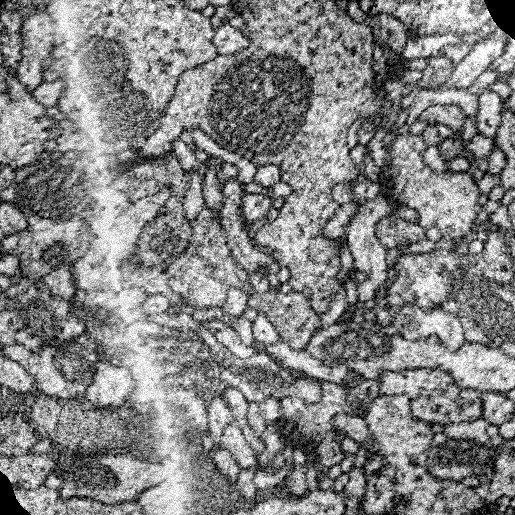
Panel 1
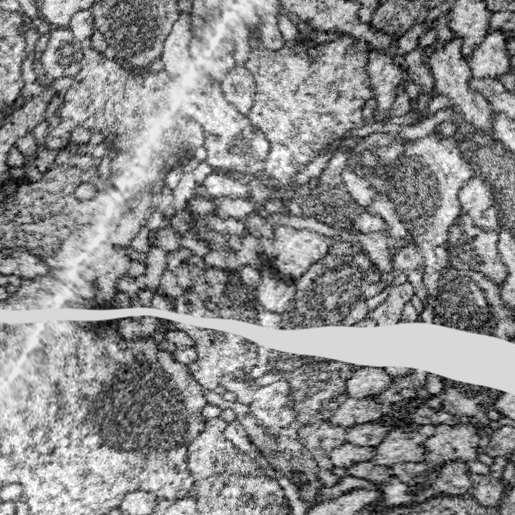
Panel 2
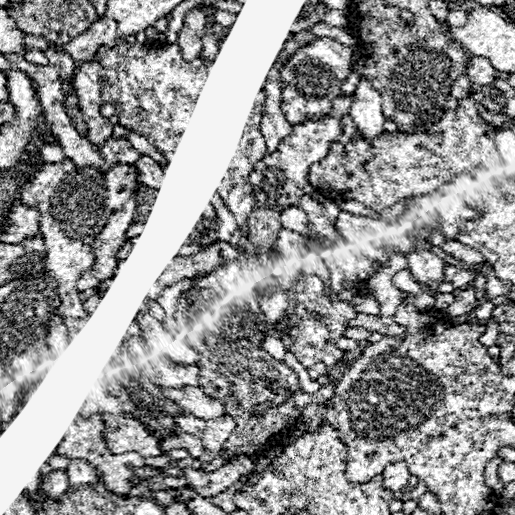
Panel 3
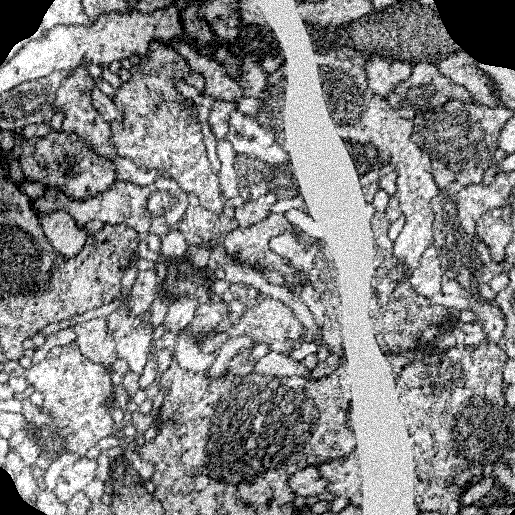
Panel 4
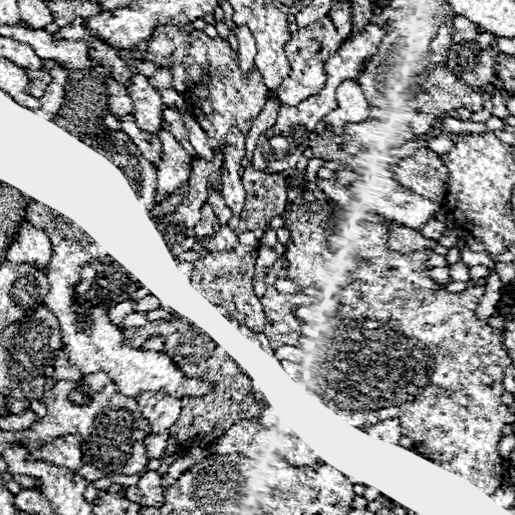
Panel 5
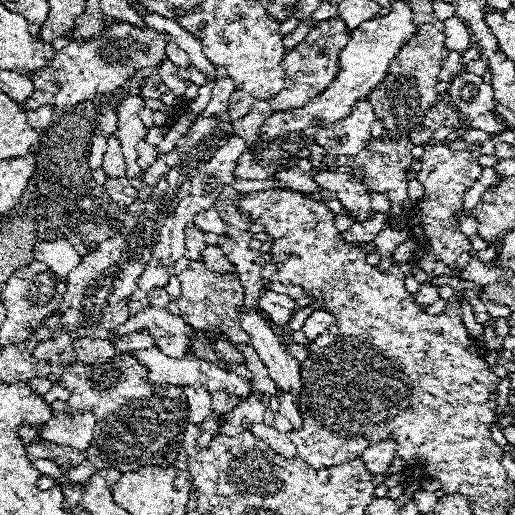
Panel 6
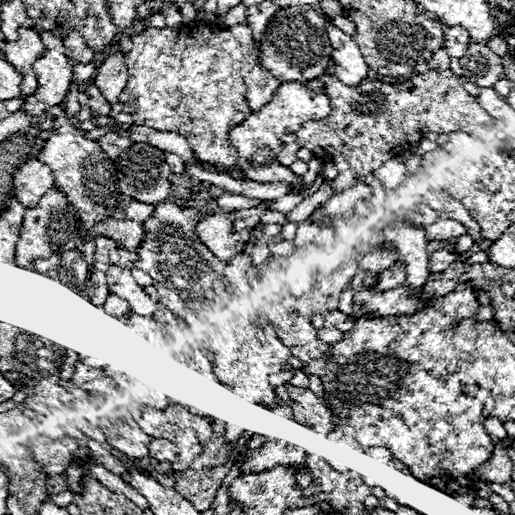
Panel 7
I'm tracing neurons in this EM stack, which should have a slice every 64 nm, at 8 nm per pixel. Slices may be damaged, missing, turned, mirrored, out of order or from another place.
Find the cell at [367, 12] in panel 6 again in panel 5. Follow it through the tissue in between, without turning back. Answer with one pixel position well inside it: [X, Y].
[341, 12]

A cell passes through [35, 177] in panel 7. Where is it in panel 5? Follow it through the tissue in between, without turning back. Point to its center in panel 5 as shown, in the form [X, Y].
[32, 245]

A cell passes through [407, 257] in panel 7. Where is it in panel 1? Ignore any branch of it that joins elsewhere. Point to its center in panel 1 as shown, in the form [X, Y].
[366, 248]

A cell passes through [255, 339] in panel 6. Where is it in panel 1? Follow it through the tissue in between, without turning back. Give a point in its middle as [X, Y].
[212, 187]

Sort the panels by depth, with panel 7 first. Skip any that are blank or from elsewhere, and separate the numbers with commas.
7, 2, 3, 4, 5, 1, 6

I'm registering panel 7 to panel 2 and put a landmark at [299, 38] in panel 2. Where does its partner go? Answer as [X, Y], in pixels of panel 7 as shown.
[194, 27]

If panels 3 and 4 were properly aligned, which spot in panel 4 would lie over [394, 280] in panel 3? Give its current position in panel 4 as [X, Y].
[172, 350]

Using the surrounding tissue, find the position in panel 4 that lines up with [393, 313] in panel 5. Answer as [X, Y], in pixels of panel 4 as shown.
[200, 413]

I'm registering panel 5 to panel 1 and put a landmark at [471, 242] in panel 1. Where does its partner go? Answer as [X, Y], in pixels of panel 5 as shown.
[452, 117]

